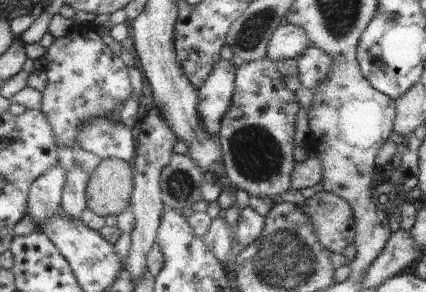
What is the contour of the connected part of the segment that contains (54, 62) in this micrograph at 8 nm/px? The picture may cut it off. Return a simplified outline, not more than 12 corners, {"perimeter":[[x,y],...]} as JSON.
{"perimeter":[[92,24],[47,52],[57,145],[131,98],[131,68]]}

